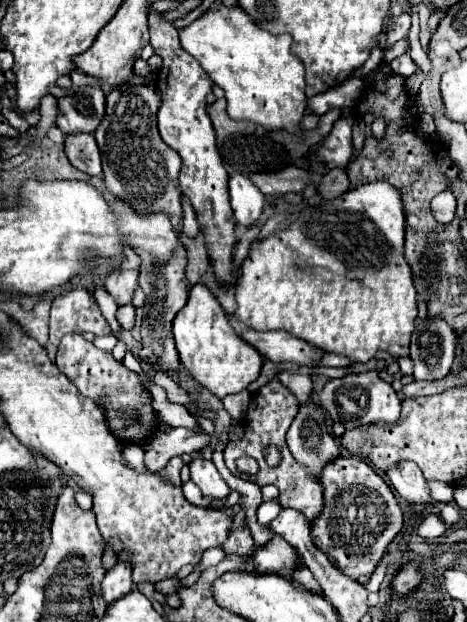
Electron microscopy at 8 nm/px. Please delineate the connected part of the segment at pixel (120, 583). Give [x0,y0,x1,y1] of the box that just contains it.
[102,562,134,604]

